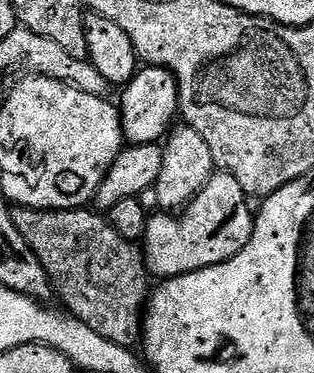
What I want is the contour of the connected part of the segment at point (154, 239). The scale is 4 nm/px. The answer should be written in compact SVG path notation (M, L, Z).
M217 170L205 189L180 215L150 215L145 222L143 237L143 255L150 277L182 276L235 258L235 254L239 254L239 250L251 242L255 212L252 207L249 209L249 204L251 200L243 186L239 186L231 174Z

